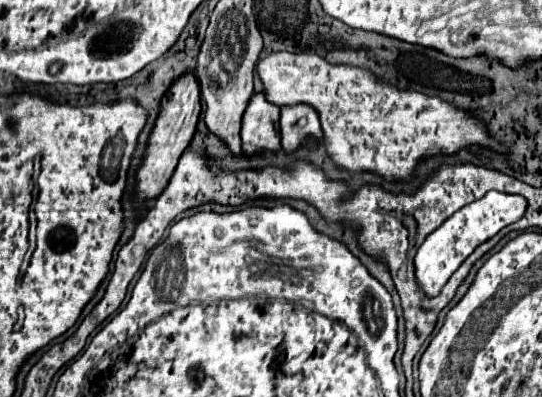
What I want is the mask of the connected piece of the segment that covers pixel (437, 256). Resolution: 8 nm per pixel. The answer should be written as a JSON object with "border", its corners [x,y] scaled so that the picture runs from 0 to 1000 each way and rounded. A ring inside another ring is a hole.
{"border":[[[900,484],[893,499],[863,514],[860,524],[834,539],[812,574],[804,574],[782,615],[771,625],[764,650],[768,665],[768,705],[786,736],[786,746],[808,746],[827,700],[845,680],[845,670],[897,605],[915,594],[930,569],[959,554],[970,529],[970,504],[963,494]]]}

